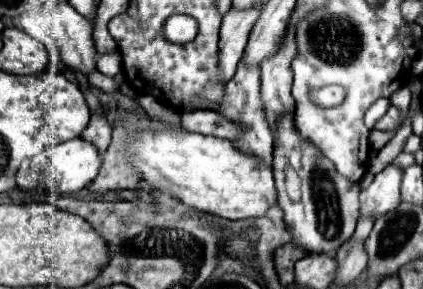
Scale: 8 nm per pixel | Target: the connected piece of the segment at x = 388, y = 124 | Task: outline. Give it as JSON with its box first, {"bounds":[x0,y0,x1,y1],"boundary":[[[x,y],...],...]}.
{"bounds":[375,106,403,132],"boundary":[[[391,106],[391,108],[387,110],[387,114],[375,124],[375,128],[377,128],[377,130],[383,130],[383,132],[393,132],[393,130],[399,128],[401,120],[403,120],[403,118],[401,118],[401,110],[395,108],[395,106]]]}

